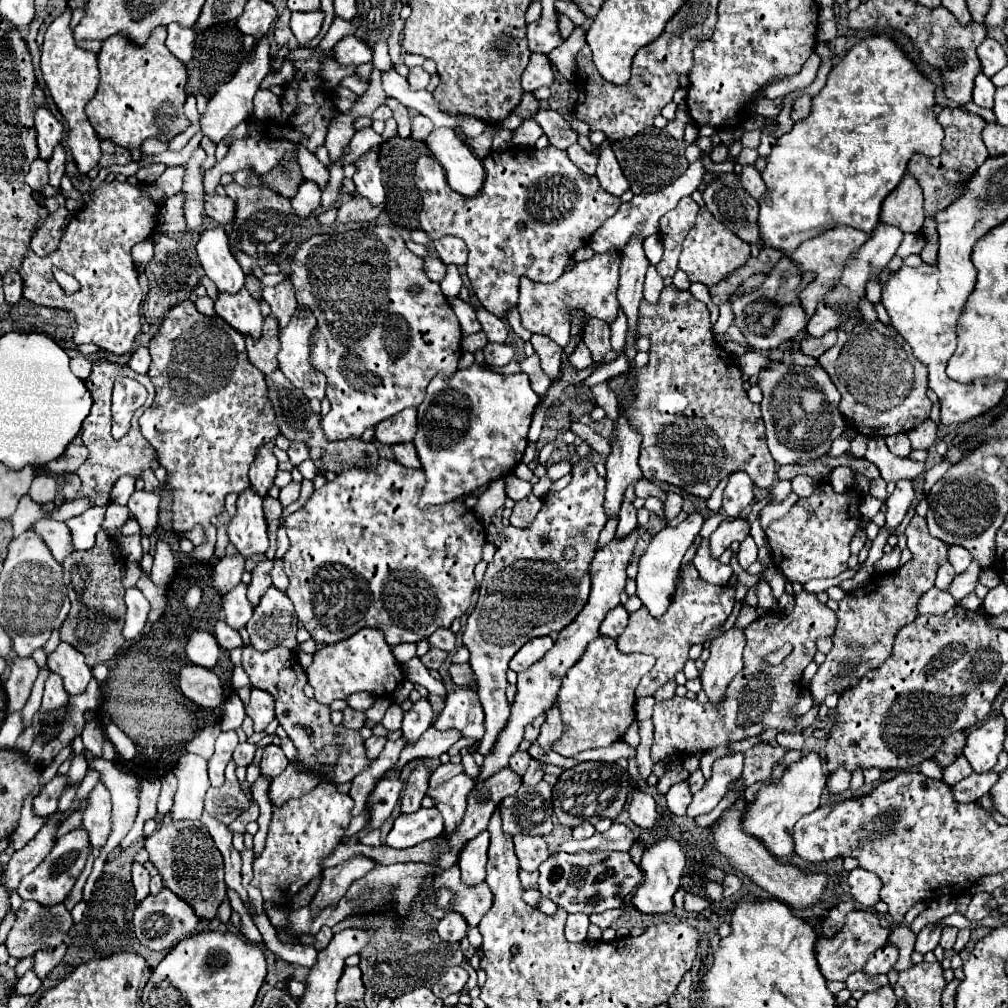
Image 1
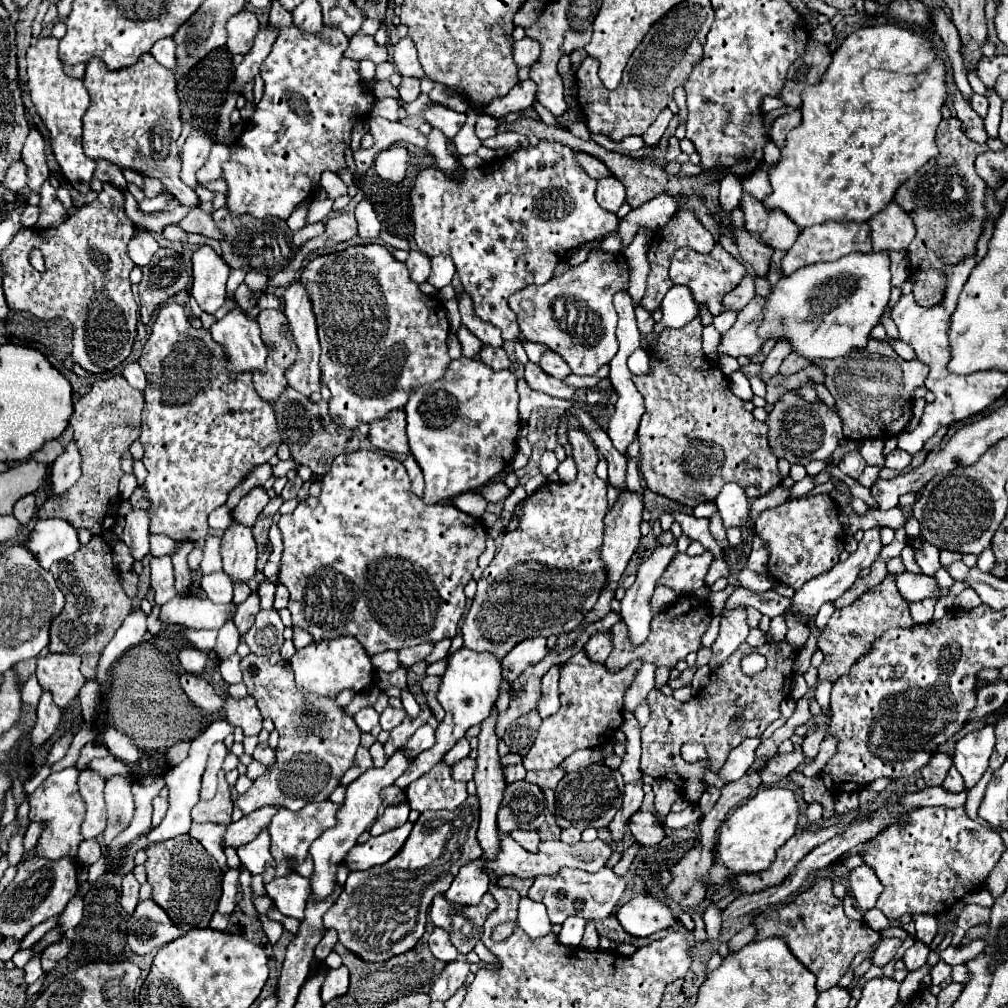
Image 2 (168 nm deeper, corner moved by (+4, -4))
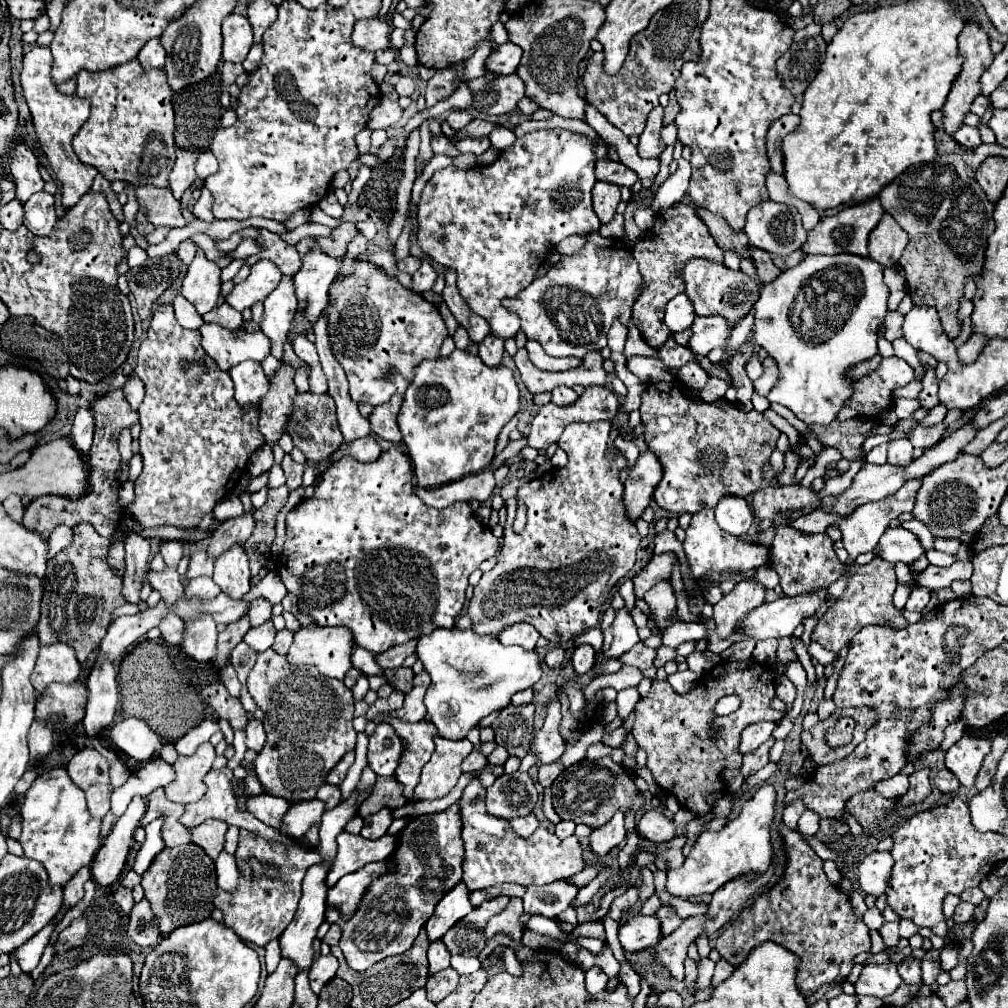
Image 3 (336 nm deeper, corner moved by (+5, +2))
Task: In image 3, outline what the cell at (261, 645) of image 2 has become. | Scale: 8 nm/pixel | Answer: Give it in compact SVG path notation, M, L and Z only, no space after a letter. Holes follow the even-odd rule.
M272 620L260 624L260 626L254 626L246 632L244 636L244 642L256 650L256 652L262 652L262 650L268 650L272 644L274 644L274 636L276 636L276 628L272 624Z

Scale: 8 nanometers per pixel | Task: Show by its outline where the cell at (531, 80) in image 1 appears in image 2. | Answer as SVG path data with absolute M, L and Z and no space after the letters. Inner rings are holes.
M525 80L525 82L519 82L515 84L507 96L503 98L495 98L495 102L491 102L491 106L487 106L485 114L493 116L493 118L503 118L511 112L519 112L519 110L525 110L533 104L535 100L535 82L531 80Z

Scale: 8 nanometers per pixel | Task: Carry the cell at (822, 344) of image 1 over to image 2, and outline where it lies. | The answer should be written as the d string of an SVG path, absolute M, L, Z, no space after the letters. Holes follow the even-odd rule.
M789 354L789 356L783 360L783 364L779 366L779 374L781 374L781 376L791 376L791 374L797 374L799 370L803 370L803 368L807 368L807 366L809 366L807 360L803 360L803 358L797 356L797 354Z

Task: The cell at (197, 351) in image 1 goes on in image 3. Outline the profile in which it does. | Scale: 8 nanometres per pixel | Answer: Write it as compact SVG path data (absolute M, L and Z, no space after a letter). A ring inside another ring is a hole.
M172 304L156 308L148 334L140 344L138 366L134 372L146 384L146 396L138 408L142 424L140 454L144 470L134 482L136 498L126 508L126 514L134 516L142 528L194 528L206 514L212 512L218 500L232 492L232 488L244 478L242 472L246 470L250 456L266 444L266 438L258 430L260 410L254 406L248 410L240 408L234 400L234 386L228 372L220 370L218 364L214 364L214 360L204 352L198 330L186 330L176 322Z

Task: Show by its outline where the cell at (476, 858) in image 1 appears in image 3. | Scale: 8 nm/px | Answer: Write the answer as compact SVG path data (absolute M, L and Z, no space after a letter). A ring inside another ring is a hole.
M460 882L450 892L446 892L446 896L438 902L434 914L426 922L428 938L430 940L442 938L446 934L446 930L450 926L454 926L458 920L462 920L470 910L472 910L470 890L466 888L464 882Z

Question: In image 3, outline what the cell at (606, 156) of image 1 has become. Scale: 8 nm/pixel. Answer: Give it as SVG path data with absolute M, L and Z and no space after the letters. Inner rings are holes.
M596 182L592 190L592 202L594 202L594 212L598 214L600 222L602 224L610 222L620 202L620 186L610 184L610 182Z

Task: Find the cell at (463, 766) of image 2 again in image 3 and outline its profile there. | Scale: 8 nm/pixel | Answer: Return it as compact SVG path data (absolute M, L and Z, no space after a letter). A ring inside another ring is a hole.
M472 750L468 756L466 756L466 760L462 762L462 772L474 772L474 770L480 770L484 764L486 764L488 760L486 760L486 756L484 754L480 754L478 750Z

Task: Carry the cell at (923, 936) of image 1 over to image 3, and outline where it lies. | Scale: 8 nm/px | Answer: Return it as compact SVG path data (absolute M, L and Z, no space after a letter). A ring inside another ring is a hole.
M910 956L898 964L898 974L906 984L916 984L920 980L920 960Z

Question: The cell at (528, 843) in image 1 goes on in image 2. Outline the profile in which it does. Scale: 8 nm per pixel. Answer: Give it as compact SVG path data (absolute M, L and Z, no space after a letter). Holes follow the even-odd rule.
M515 830L511 832L511 838L529 852L535 852L539 846L539 834L535 830Z

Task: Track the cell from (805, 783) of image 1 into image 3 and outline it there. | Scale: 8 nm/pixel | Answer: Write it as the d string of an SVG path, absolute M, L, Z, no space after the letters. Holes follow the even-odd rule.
M770 784L760 786L748 800L744 800L740 814L718 832L702 832L692 846L684 864L676 870L668 870L666 888L672 896L690 898L706 892L716 892L722 884L742 874L762 874L772 860L772 834L770 826L776 812L776 790Z

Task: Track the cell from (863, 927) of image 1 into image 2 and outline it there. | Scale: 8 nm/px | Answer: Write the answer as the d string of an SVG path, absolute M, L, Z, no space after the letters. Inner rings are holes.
M819 878L813 886L801 892L791 904L779 910L765 910L755 918L757 934L753 940L771 936L783 938L799 962L803 962L817 976L817 992L825 992L839 984L857 952L863 952L879 942L879 934L863 922L849 920L843 912L843 902L831 892L831 878Z

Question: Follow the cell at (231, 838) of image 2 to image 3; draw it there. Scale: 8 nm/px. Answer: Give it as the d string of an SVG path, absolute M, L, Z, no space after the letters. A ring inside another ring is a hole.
M206 820L200 826L192 828L192 842L202 846L206 854L216 860L224 850L224 836L228 832L228 824L224 820Z

